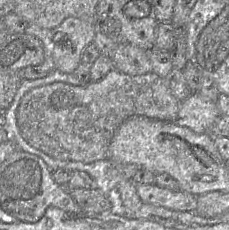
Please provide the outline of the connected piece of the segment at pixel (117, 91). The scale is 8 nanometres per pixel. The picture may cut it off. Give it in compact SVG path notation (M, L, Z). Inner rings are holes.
M113 68L98 82L79 86L54 82L31 89L17 108L17 125L31 146L51 157L91 163L108 159L111 140L126 119L144 116L174 122L180 103L157 74L130 76Z

